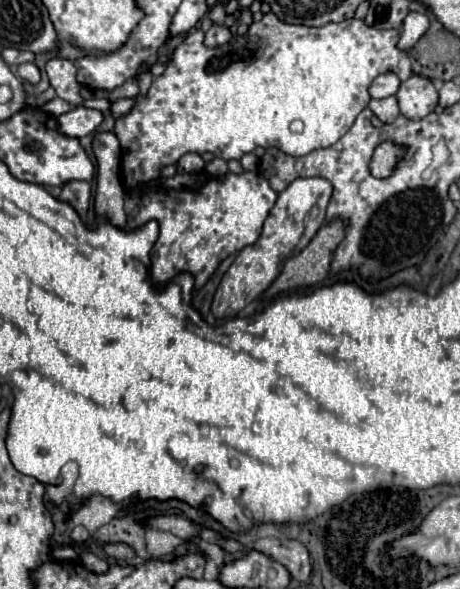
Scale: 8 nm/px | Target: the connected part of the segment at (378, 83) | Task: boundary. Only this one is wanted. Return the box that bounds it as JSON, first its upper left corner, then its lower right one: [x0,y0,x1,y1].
[369,73,399,99]

